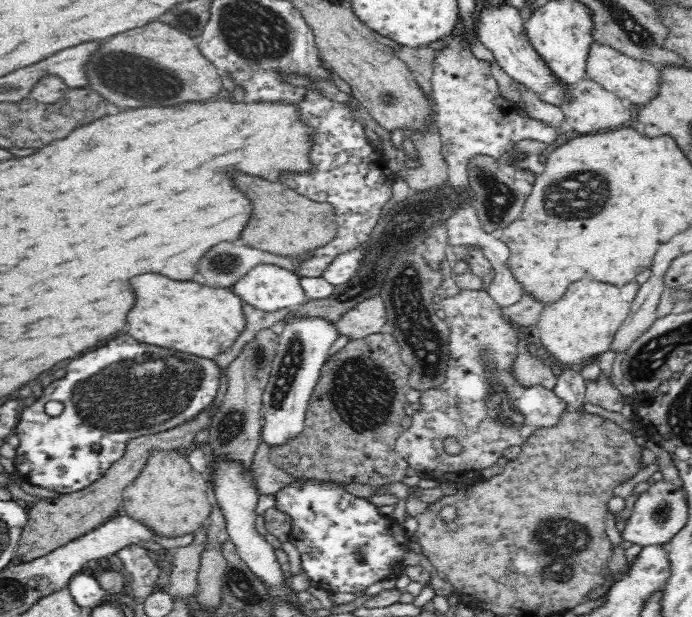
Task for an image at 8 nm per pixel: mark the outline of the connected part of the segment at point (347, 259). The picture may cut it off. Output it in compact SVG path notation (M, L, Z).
M365 245L352 248L351 251L341 252L323 272L322 276L334 286L348 282L356 276L359 268L365 260Z

